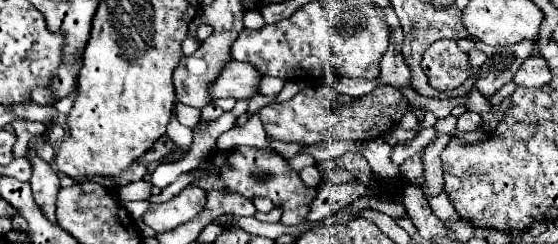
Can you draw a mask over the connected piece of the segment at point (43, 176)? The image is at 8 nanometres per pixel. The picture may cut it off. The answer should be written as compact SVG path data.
M27 151L33 163L33 175L31 175L31 189L33 189L33 199L41 207L43 215L51 219L51 223L57 223L55 219L55 197L59 191L59 175L51 169L49 163L39 159L33 151Z

